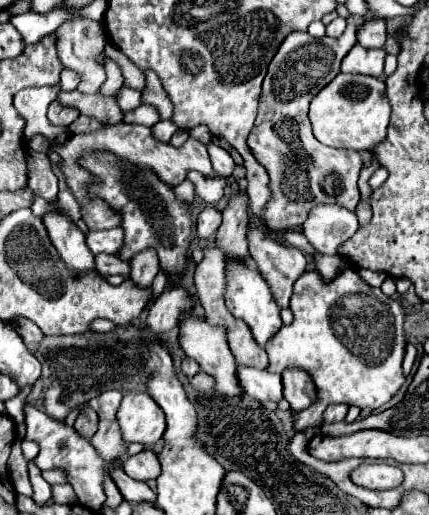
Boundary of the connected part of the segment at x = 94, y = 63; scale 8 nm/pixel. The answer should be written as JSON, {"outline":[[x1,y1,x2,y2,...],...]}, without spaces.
{"outline":[[76,18,64,22,56,32,62,64,82,76,78,90,84,94,100,92,106,80,104,68,98,64,98,56,104,52,106,44,106,36,100,32,100,22]]}

